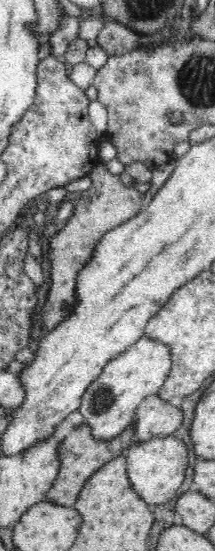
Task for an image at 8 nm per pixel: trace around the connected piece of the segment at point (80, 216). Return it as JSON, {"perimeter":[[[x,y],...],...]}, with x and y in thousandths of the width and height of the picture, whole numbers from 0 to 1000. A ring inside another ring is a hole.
{"perimeter":[[[479,296],[405,314],[428,334],[405,347],[381,348],[349,365],[330,394],[307,408],[223,436],[223,470],[233,470],[233,521],[205,557],[177,561],[186,586],[237,599],[307,574],[340,566],[349,552],[349,510],[377,485],[423,468],[451,437],[498,419],[595,401],[651,387],[651,363],[670,352],[623,341],[623,334],[581,338],[558,330],[558,319],[512,314]]]}

